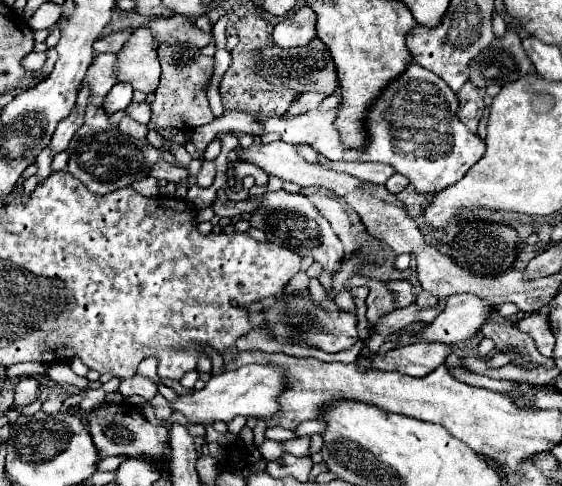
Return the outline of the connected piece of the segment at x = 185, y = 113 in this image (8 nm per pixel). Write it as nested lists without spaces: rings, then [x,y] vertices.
[[[161,45],[159,47],[159,61],[161,61],[161,81],[155,91],[155,101],[151,103],[151,121],[147,129],[181,129],[193,131],[199,125],[211,123],[215,117],[211,113],[207,101],[207,85],[213,75],[213,57],[205,57],[195,47],[187,45]]]

